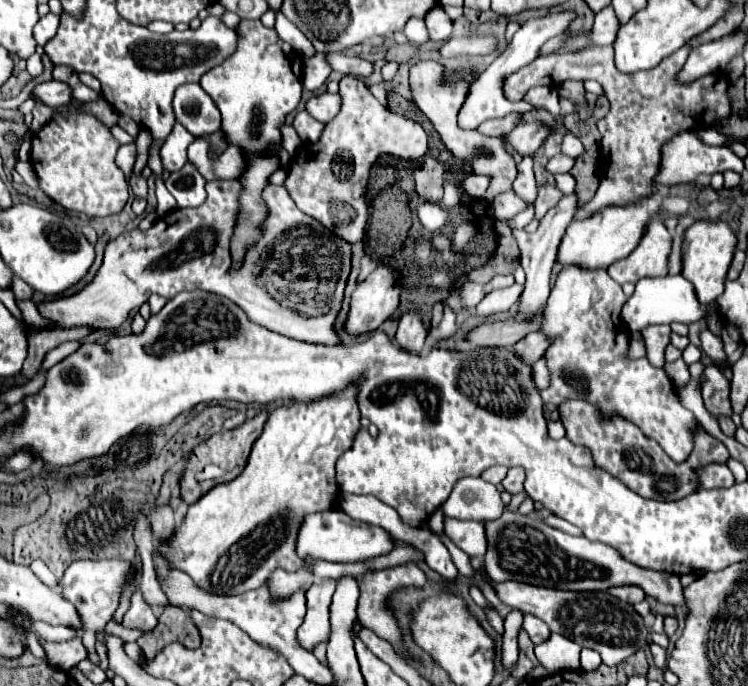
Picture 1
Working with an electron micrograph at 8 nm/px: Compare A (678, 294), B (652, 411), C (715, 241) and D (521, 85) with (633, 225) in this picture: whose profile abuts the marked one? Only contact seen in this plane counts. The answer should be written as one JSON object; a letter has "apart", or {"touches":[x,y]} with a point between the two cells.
{"A":"apart","B":{"touches":[585,269]},"C":"apart","D":{"touches":[616,205]}}

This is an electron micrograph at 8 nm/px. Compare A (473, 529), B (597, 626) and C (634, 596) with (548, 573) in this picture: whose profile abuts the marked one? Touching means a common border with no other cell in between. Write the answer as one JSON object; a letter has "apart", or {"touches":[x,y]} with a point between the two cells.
{"A":{"touches":[486,538]},"B":{"touches":[547,586]},"C":{"touches":[630,584]}}

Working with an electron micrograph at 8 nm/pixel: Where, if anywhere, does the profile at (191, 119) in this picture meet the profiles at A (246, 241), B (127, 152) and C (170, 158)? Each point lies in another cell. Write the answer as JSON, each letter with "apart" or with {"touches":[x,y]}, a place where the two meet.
{"A":{"touches":[213,103]},"B":"apart","C":{"touches":[186,129]}}

